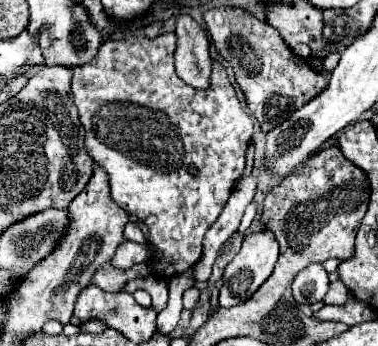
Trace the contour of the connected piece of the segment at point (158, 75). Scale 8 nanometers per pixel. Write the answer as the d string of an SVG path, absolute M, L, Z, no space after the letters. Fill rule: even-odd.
M163 33L163 35L157 35L155 39L141 35L141 43L139 43L137 35L127 35L121 41L107 41L99 47L97 57L91 63L73 69L73 83L71 83L73 99L75 99L75 105L79 109L81 123L85 127L85 147L87 147L89 155L95 159L95 163L99 163L109 173L109 185L111 185L113 201L117 201L119 207L123 207L127 213L131 213L133 217L137 217L141 223L145 223L149 227L147 243L153 247L153 257L149 257L149 263L151 263L151 271L157 279L169 279L173 275L179 275L179 273L191 269L199 261L201 241L203 241L205 231L215 223L215 219L219 217L221 209L225 207L229 195L233 193L233 185L237 185L237 181L243 177L245 151L247 151L247 143L253 135L253 121L247 113L243 113L243 109L235 97L235 91L227 79L225 69L221 65L213 65L213 77L211 77L209 91L193 89L183 79L177 77L175 65L173 65L173 51L175 51L175 33ZM187 167L195 167L197 173L191 175Z

